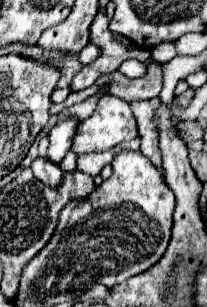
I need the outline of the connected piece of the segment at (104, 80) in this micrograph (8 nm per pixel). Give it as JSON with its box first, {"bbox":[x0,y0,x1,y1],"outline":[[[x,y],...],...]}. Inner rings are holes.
{"bbox":[49,63,163,115],"outline":[[[153,63],[145,77],[141,79],[127,79],[119,70],[99,77],[89,89],[71,93],[63,103],[52,104],[49,109],[51,115],[59,114],[64,108],[69,108],[75,103],[81,103],[101,91],[101,87],[107,87],[109,95],[117,95],[125,101],[139,101],[139,99],[153,99],[161,93],[163,87],[163,69]]]}

